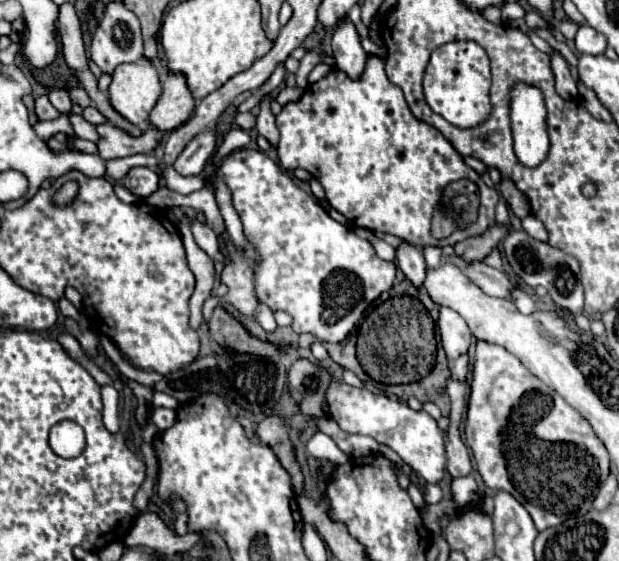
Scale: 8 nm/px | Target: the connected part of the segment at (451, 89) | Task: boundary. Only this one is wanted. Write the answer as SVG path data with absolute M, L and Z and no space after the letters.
M451 41L433 51L431 61L425 69L425 99L429 107L449 123L461 129L483 123L491 111L489 87L491 87L489 57L485 49L475 41Z

